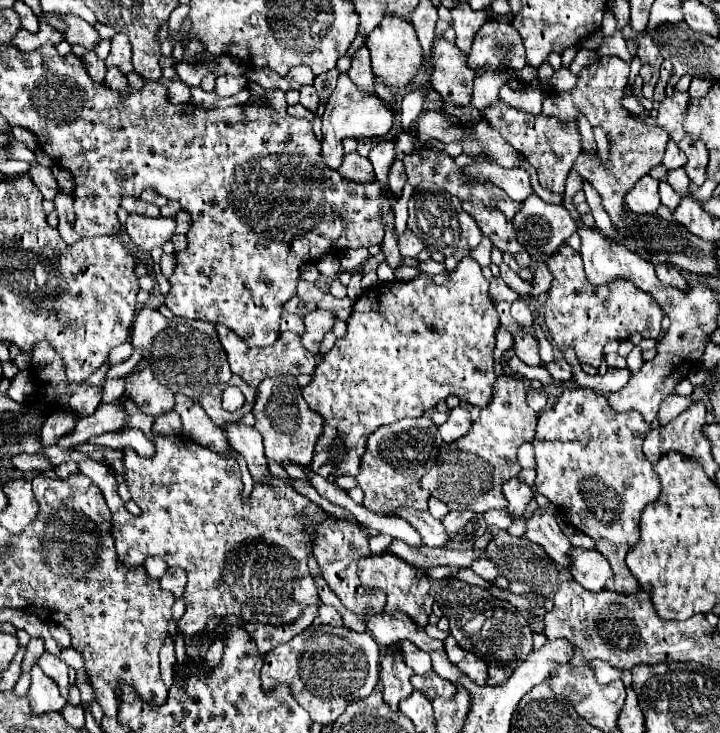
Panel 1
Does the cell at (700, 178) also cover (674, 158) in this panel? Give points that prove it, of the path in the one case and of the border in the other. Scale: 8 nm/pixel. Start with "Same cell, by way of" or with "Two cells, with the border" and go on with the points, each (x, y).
Two cells, with the border (678, 143), (678, 146), (682, 149), (682, 152), (684, 152), (684, 154), (686, 154), (687, 156), (686, 165), (683, 168)

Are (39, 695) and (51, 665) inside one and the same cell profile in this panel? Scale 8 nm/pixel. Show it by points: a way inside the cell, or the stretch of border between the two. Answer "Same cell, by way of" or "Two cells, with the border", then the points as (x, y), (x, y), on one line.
Two cells, with the border (36, 665), (42, 669), (46, 676), (49, 676), (58, 684), (62, 696), (68, 701)

